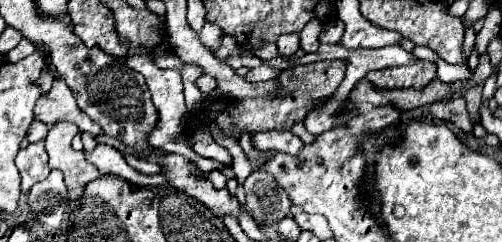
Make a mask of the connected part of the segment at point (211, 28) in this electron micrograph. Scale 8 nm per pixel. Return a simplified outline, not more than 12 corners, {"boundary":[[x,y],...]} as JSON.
{"boundary":[[205,24],[199,34],[203,46],[215,52],[223,32],[215,24]]}

